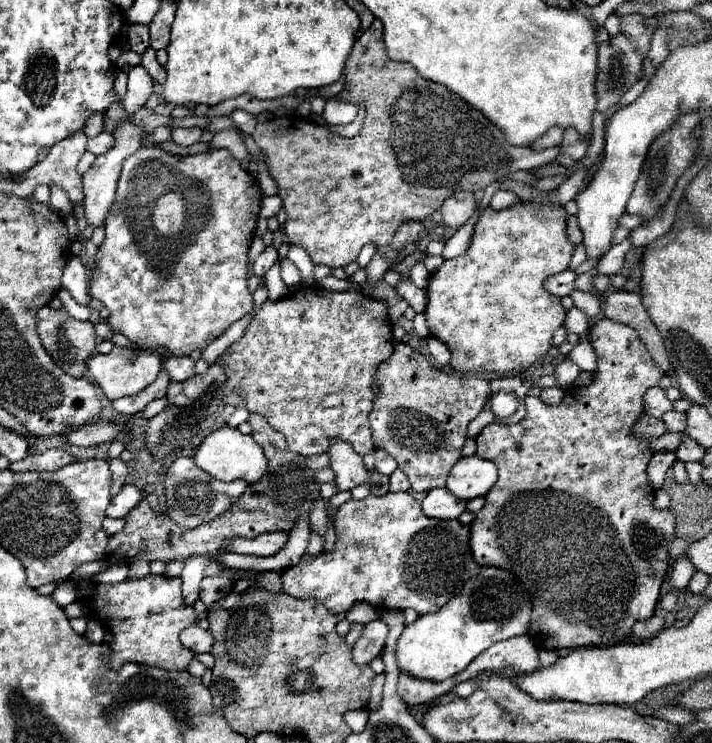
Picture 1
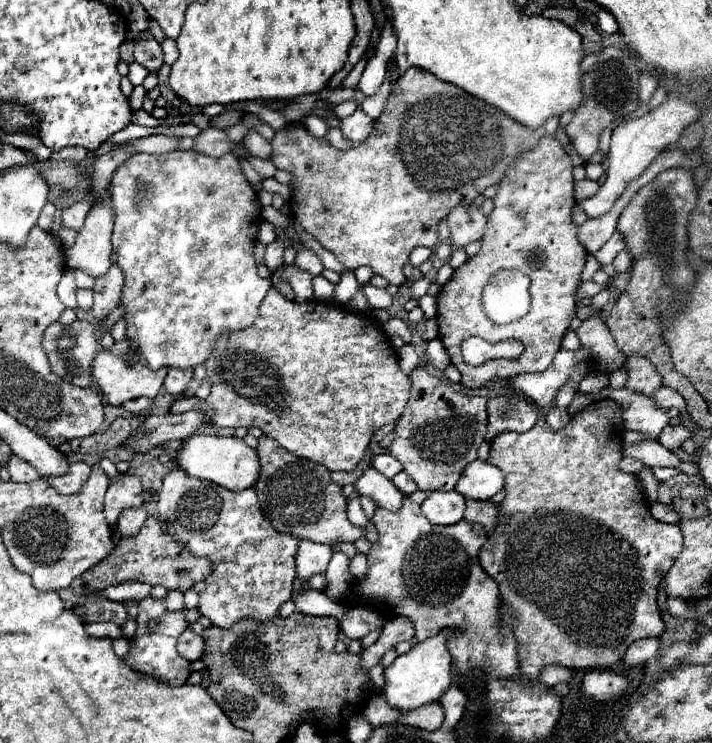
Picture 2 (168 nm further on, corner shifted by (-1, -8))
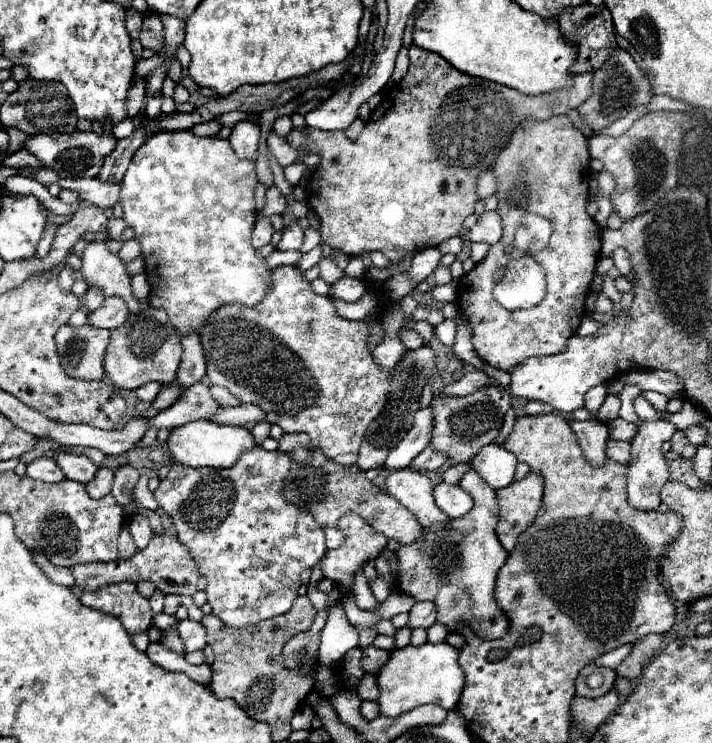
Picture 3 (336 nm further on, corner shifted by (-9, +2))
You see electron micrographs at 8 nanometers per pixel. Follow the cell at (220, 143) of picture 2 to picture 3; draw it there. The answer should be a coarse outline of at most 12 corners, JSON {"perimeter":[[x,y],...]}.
{"perimeter":[[253,122],[233,126],[229,138],[239,158],[257,160],[261,130]]}

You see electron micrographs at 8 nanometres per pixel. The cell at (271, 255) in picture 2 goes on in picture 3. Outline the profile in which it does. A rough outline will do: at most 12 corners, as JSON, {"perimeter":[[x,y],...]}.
{"perimeter":[[295,222],[283,230],[279,250],[299,250],[303,228]]}

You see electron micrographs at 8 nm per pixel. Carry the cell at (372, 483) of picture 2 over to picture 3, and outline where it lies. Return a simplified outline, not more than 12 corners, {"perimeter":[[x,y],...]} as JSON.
{"perimeter":[[391,472],[385,492],[423,526],[449,522],[433,500],[431,478]]}

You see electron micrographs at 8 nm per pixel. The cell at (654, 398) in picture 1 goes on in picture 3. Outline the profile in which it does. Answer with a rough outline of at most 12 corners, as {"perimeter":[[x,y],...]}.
{"perimeter":[[665,420],[643,422],[627,462],[629,504],[659,508],[669,480],[661,444],[675,434]]}

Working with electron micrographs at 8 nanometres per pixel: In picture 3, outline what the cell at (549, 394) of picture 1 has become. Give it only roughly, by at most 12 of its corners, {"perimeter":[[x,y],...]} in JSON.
{"perimeter":[[571,420],[579,446],[591,466],[603,466],[607,426]]}

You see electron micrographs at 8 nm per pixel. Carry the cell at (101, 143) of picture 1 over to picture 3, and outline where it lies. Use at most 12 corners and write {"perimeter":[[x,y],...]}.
{"perimeter":[[211,120],[197,124],[191,132],[197,136],[215,136],[221,124]]}

